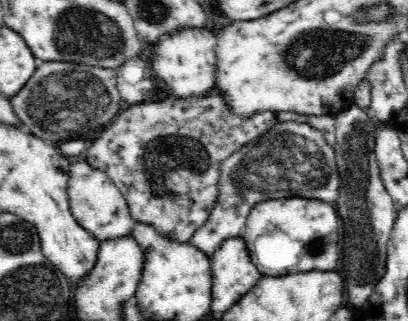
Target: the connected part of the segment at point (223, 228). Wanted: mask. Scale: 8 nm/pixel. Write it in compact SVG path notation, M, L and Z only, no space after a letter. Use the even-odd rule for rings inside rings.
M278 122L220 163L218 201L206 223L194 232L189 243L211 256L222 241L241 235L248 214L257 203L282 198L336 203L340 182L334 146L326 142L320 130L306 123Z

